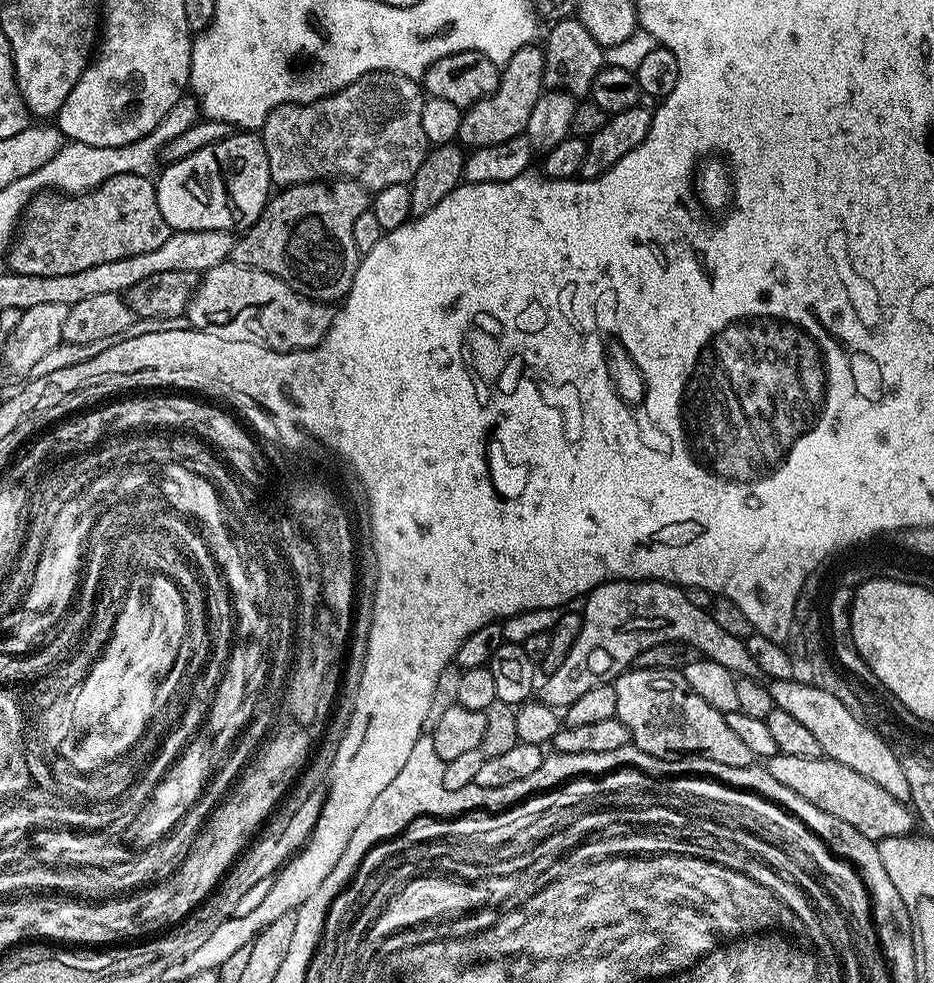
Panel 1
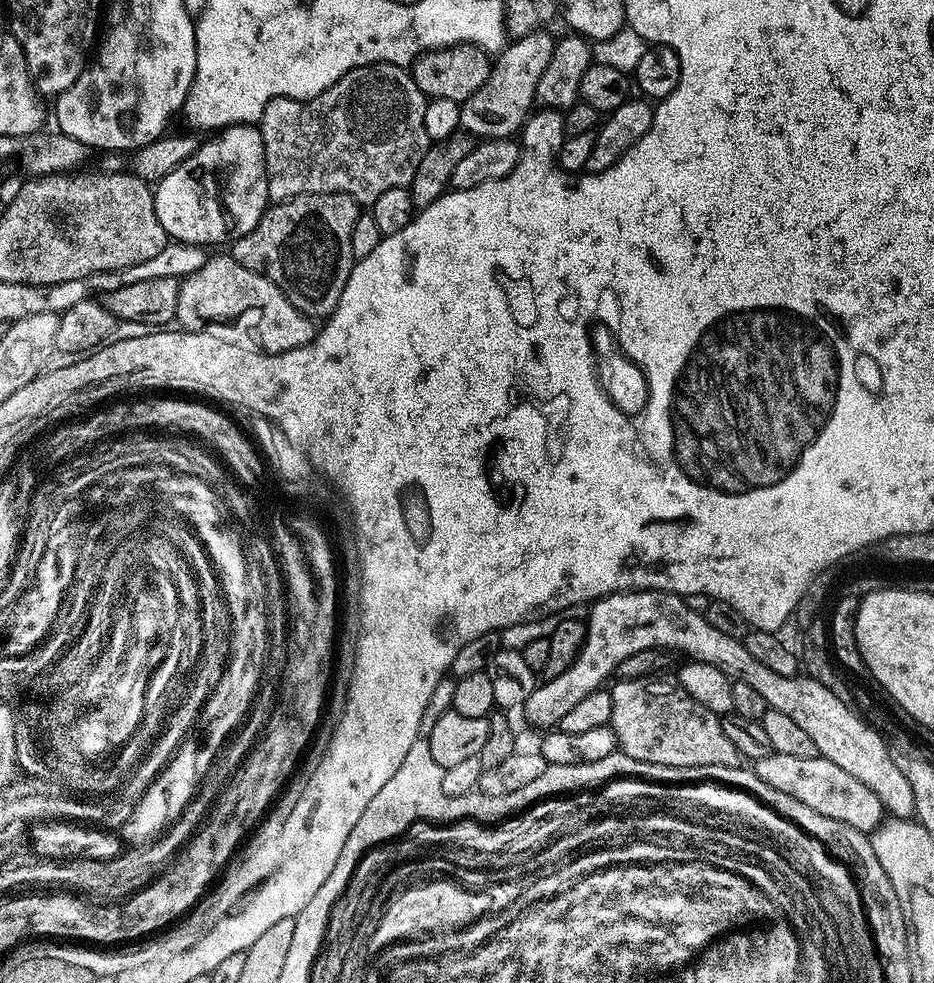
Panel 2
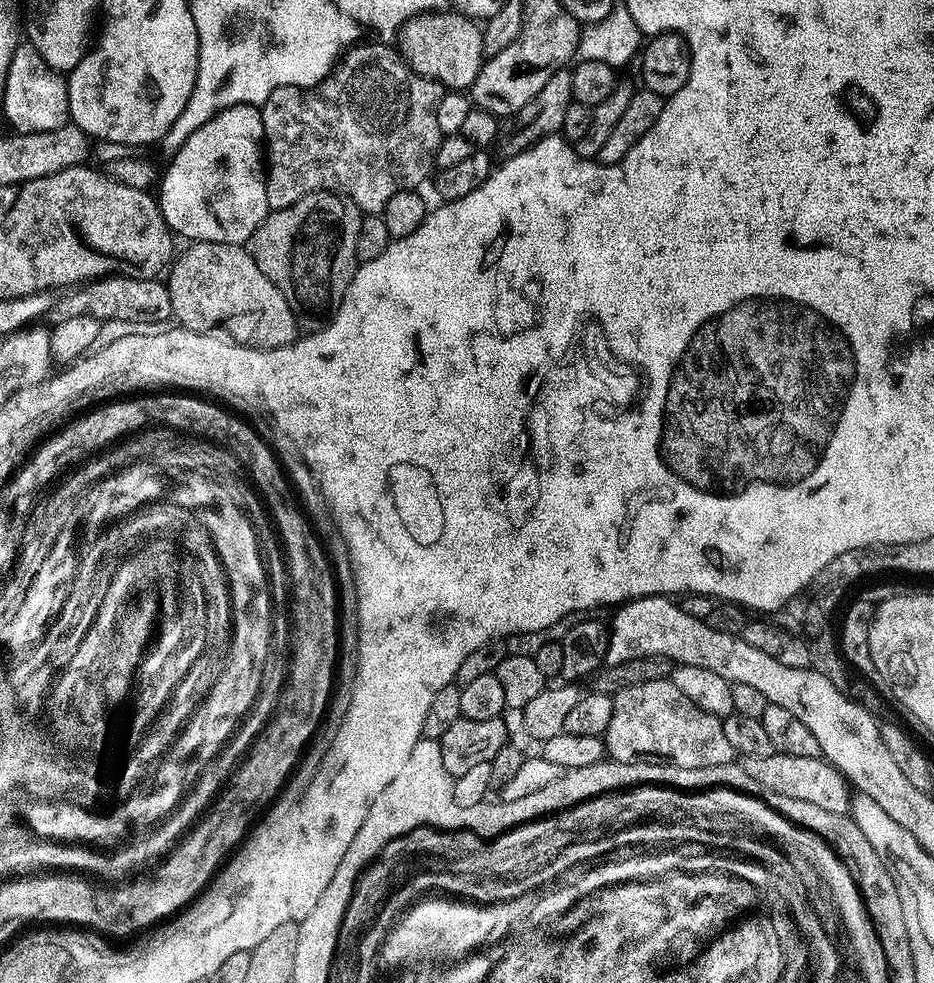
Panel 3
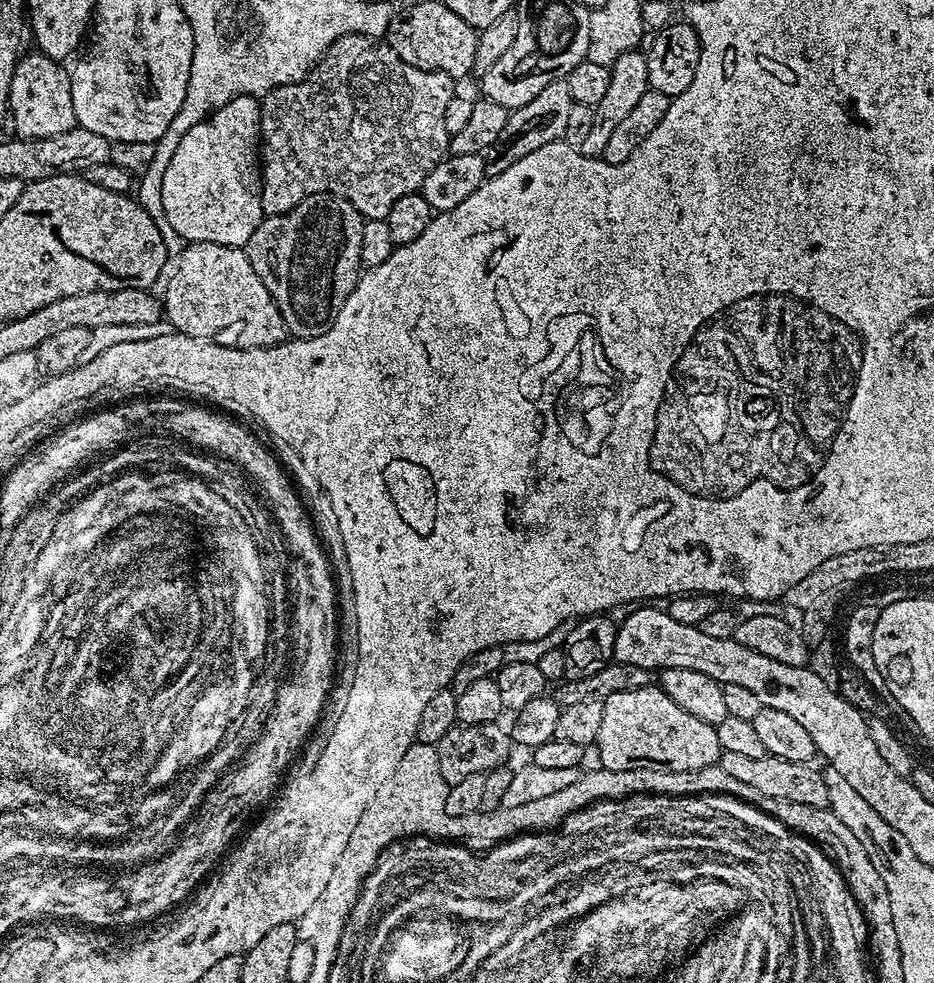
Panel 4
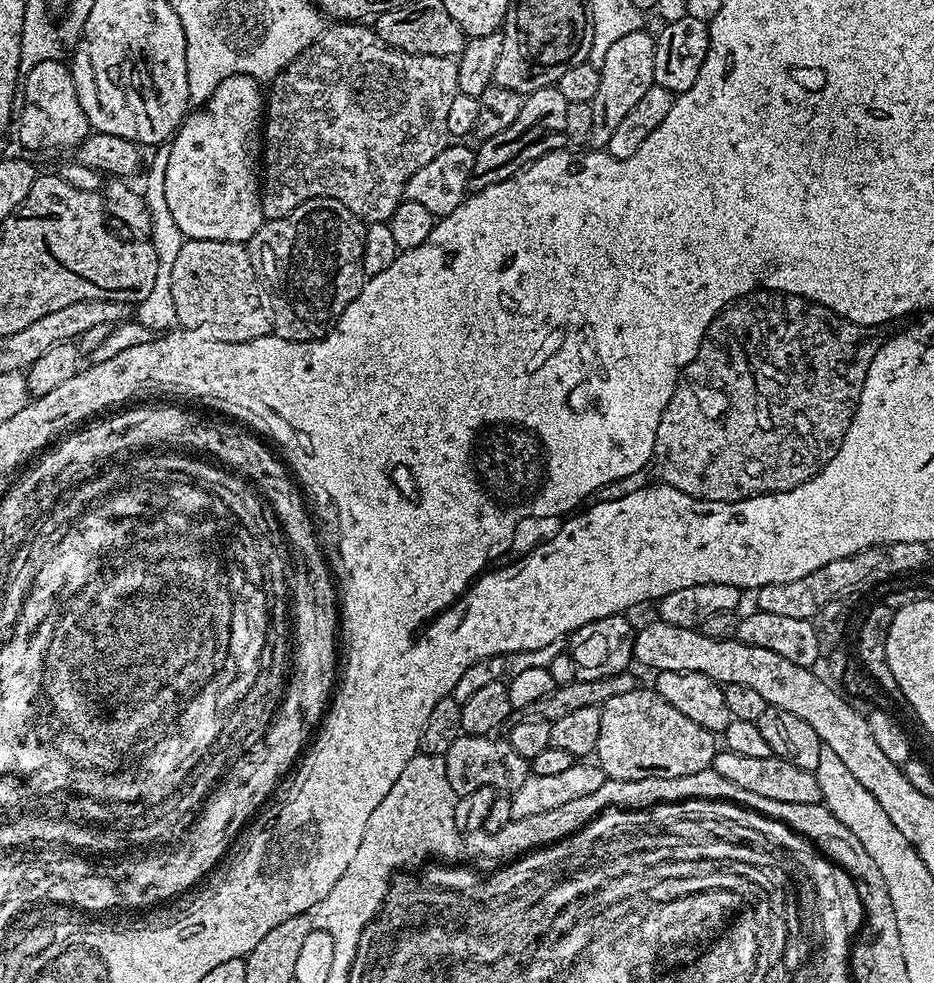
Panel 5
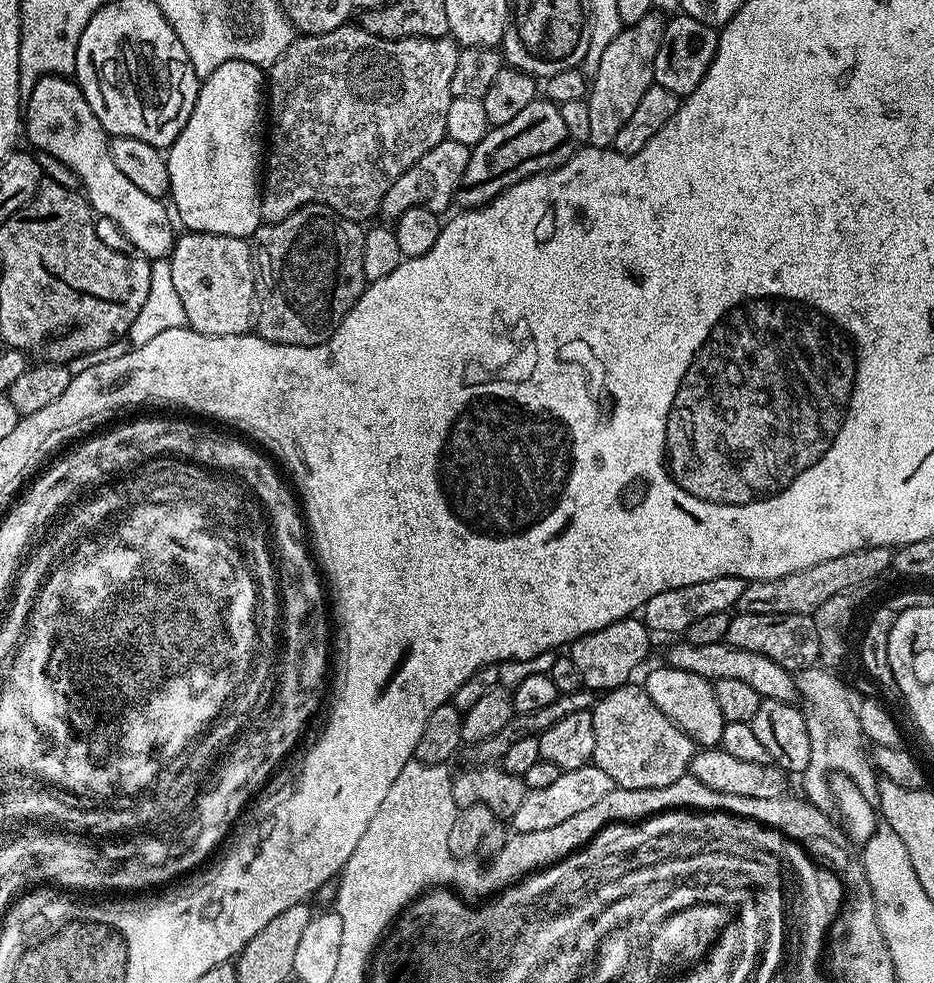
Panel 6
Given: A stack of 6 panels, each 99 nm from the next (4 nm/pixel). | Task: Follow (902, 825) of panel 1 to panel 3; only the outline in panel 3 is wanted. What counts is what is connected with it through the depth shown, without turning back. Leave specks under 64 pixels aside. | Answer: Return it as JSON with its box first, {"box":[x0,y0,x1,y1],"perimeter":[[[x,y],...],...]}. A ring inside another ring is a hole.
{"box":[742,752,853,814],"perimeter":[[[775,752],[770,754],[770,758],[747,758],[742,765],[751,778],[759,781],[767,789],[774,790],[776,794],[783,794],[785,798],[798,798],[801,802],[811,802],[822,810],[830,810],[830,814],[845,814],[851,809],[853,789],[842,773],[823,758],[798,758],[785,752]]]}

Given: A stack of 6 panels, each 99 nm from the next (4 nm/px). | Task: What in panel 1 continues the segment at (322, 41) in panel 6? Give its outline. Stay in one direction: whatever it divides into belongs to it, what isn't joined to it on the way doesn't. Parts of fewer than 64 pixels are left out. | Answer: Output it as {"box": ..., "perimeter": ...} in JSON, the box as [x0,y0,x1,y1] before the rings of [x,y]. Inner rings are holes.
{"box":[262,72,426,194],"perimeter":[[[370,72],[313,104],[283,104],[273,108],[262,129],[262,147],[273,185],[285,189],[295,184],[353,180],[375,194],[386,186],[408,184],[426,155],[426,141],[422,134],[424,102],[425,97],[417,81],[395,76],[392,72]]]}

